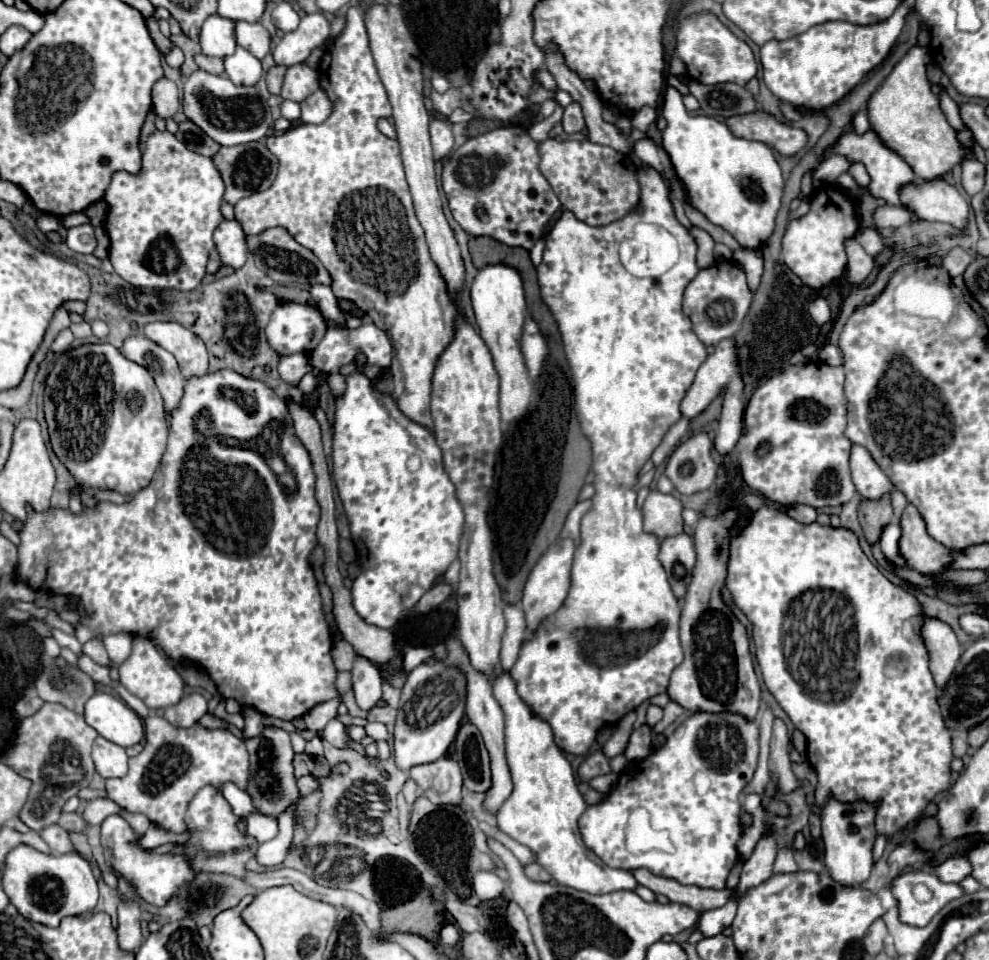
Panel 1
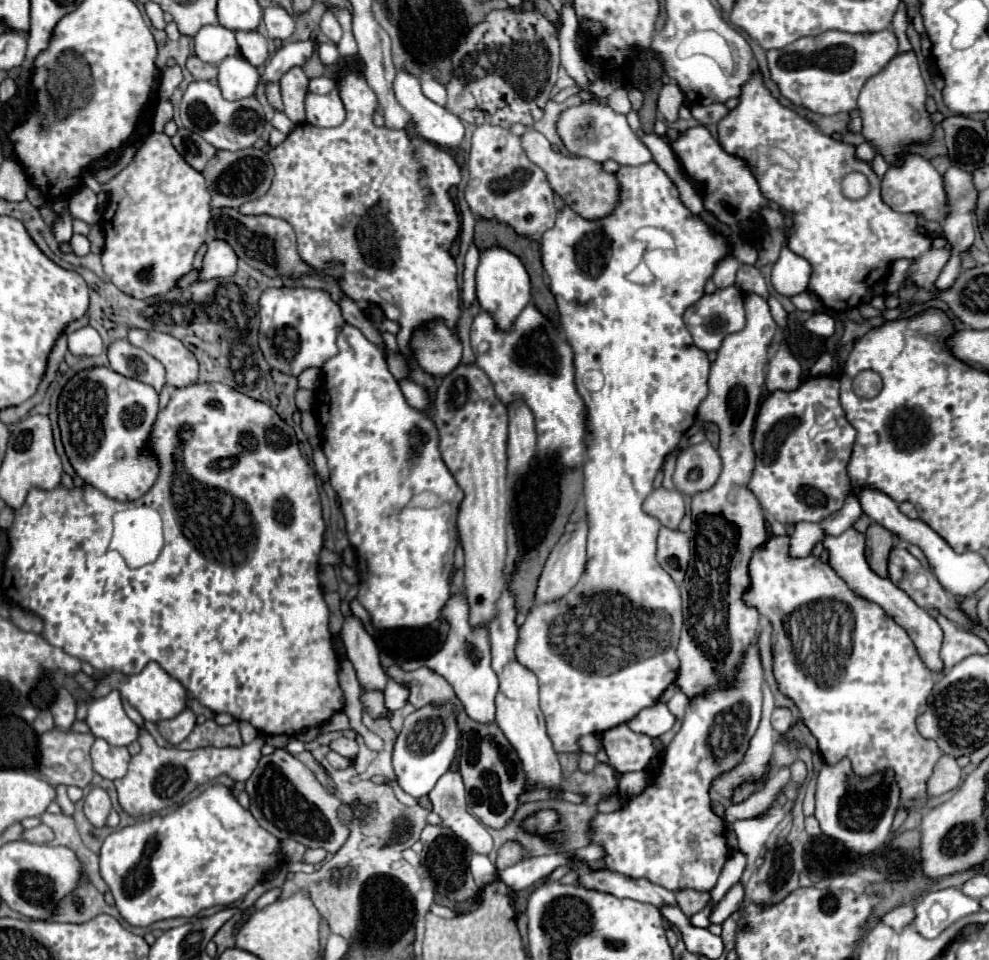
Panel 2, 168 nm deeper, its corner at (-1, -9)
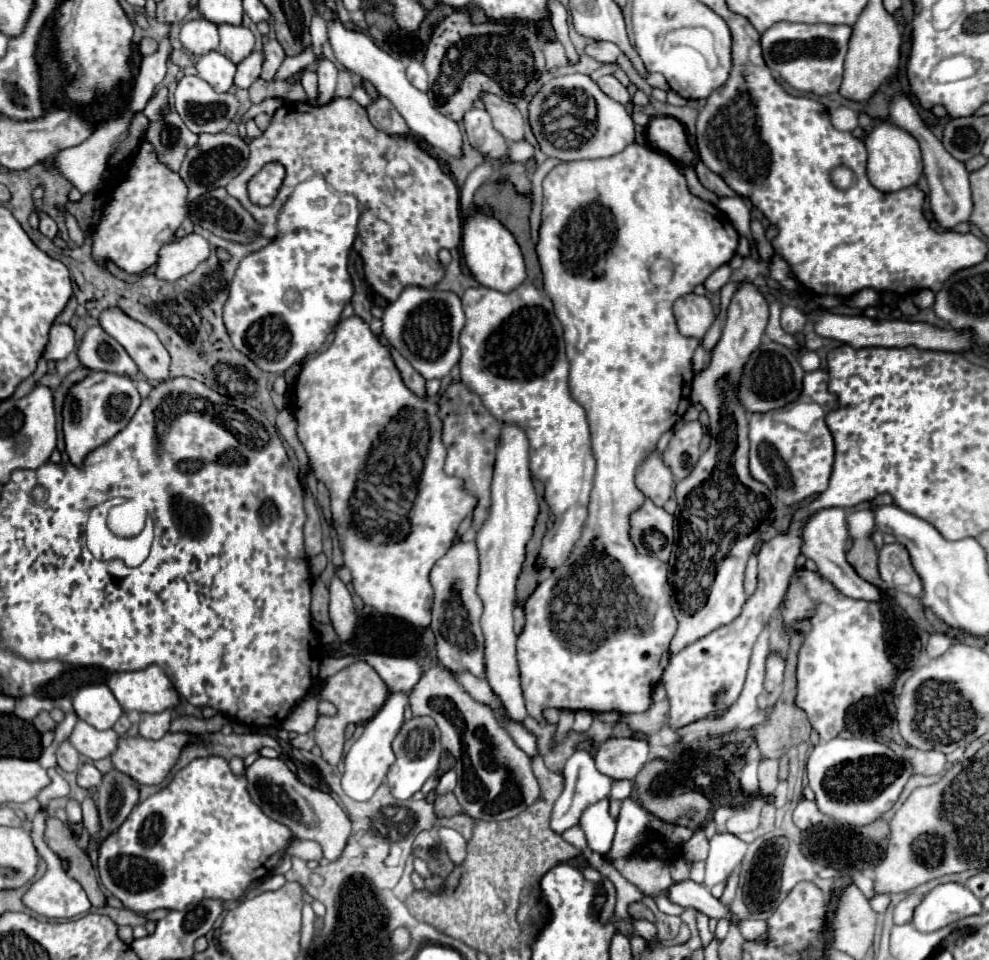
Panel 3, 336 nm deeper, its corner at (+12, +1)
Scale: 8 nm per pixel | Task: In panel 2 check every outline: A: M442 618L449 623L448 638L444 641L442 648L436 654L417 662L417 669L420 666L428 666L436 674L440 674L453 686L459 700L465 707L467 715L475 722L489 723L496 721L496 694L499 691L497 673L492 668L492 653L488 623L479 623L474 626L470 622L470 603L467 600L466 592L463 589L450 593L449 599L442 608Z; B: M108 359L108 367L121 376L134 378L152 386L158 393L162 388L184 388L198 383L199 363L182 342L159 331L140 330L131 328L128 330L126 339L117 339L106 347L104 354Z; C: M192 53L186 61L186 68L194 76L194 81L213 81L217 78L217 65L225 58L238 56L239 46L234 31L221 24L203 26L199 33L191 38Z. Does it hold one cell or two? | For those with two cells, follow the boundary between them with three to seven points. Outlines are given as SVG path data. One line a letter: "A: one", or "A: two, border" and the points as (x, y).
A: one
B: two, border (125, 339), (133, 345), (144, 349), (160, 363), (163, 367), (164, 379), (167, 385)
C: two, border (191, 53), (196, 54), (204, 61), (216, 67)

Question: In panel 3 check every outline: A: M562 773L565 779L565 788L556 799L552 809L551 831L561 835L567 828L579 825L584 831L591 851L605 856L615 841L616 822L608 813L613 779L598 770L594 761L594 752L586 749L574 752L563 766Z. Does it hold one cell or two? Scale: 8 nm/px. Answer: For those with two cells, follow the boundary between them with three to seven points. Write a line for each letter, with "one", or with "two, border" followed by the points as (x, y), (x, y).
A: two, border (609, 798), (607, 796), (604, 797), (586, 807), (578, 818), (579, 824)

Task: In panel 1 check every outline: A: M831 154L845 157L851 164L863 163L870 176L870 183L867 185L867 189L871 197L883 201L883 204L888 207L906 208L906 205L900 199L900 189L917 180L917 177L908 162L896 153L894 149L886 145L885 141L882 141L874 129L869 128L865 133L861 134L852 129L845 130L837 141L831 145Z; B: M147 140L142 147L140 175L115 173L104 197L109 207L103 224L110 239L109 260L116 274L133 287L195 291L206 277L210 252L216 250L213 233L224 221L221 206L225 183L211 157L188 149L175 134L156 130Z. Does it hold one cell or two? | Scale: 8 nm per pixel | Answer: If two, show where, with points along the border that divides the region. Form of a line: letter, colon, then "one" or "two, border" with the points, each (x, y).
A: one
B: one

